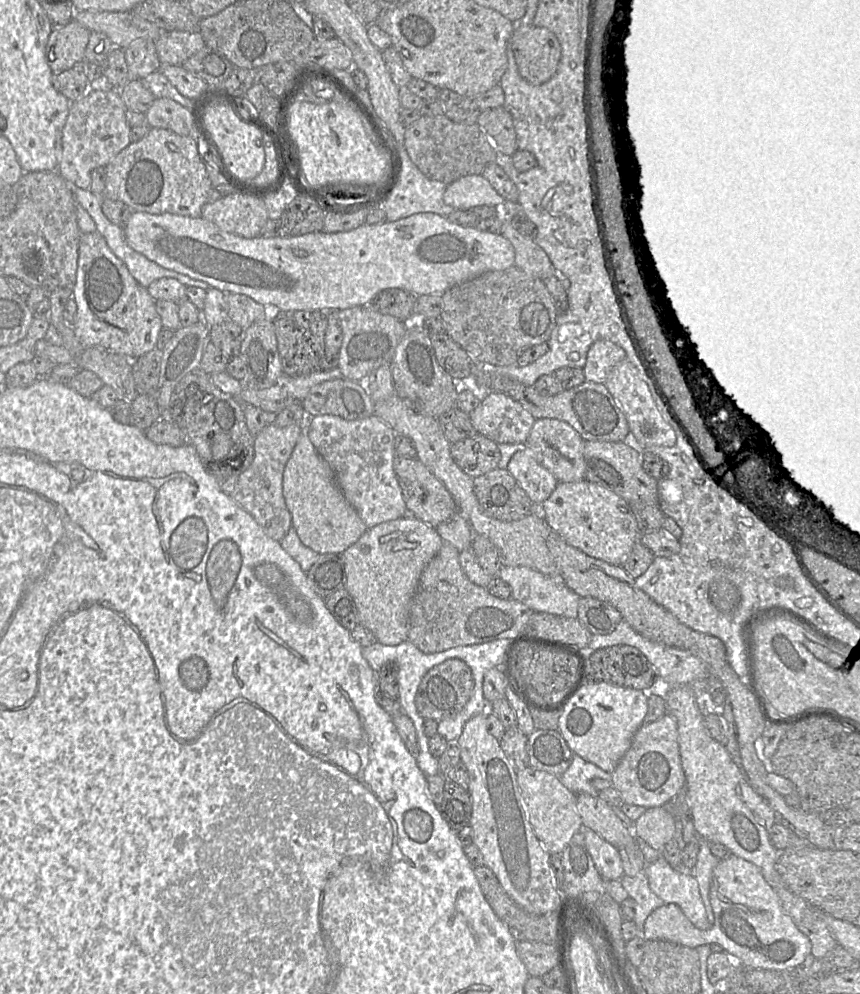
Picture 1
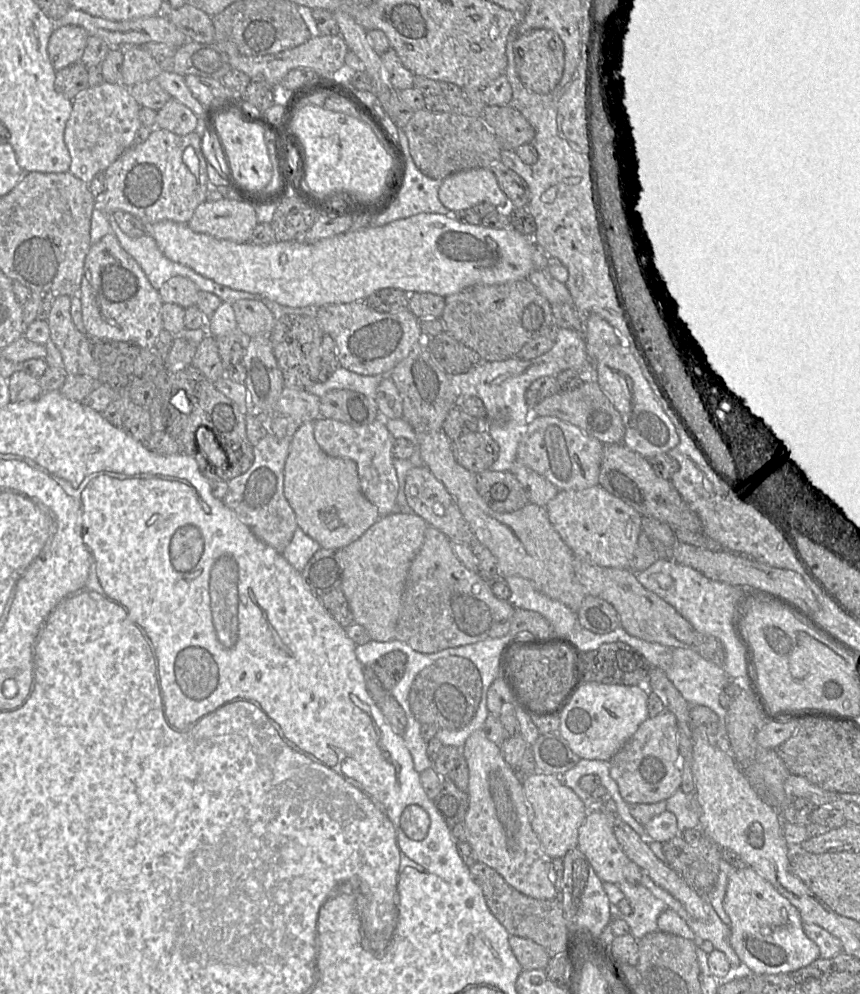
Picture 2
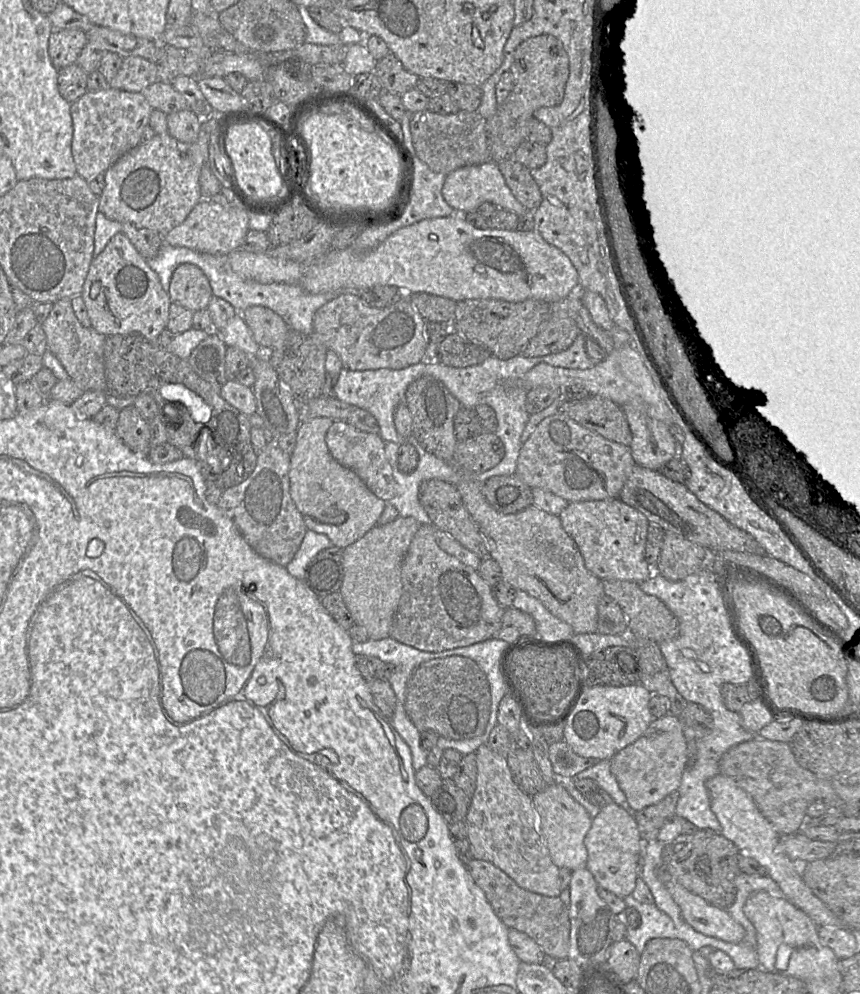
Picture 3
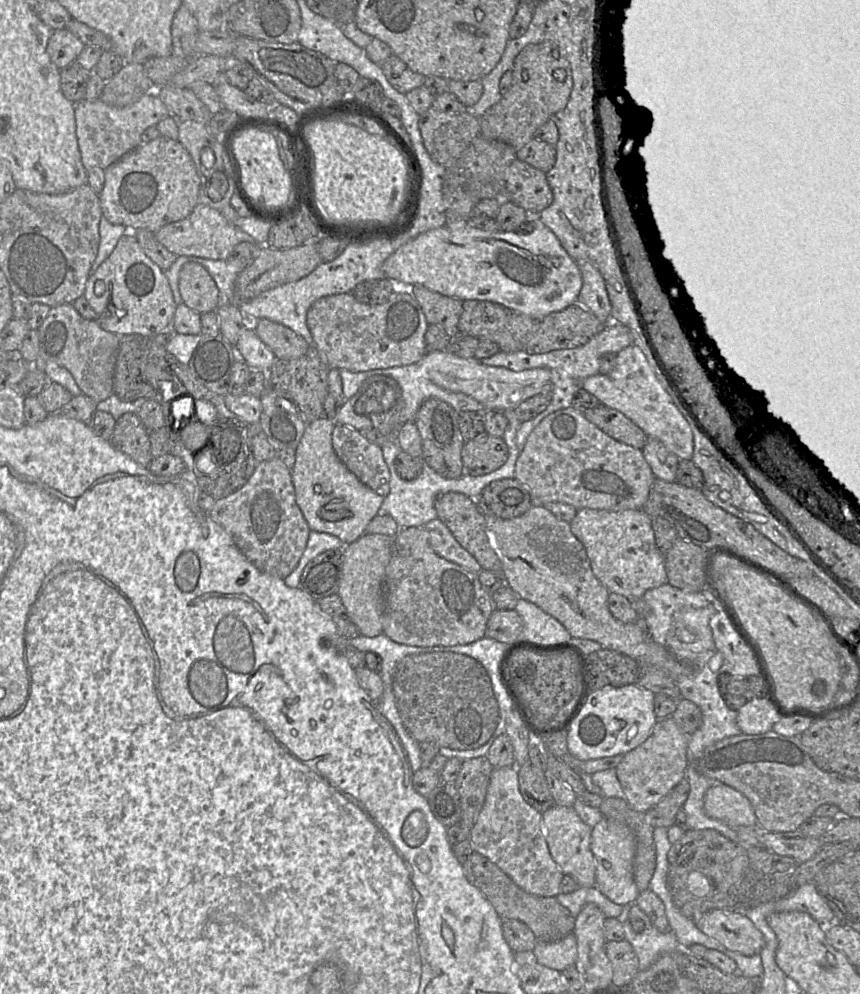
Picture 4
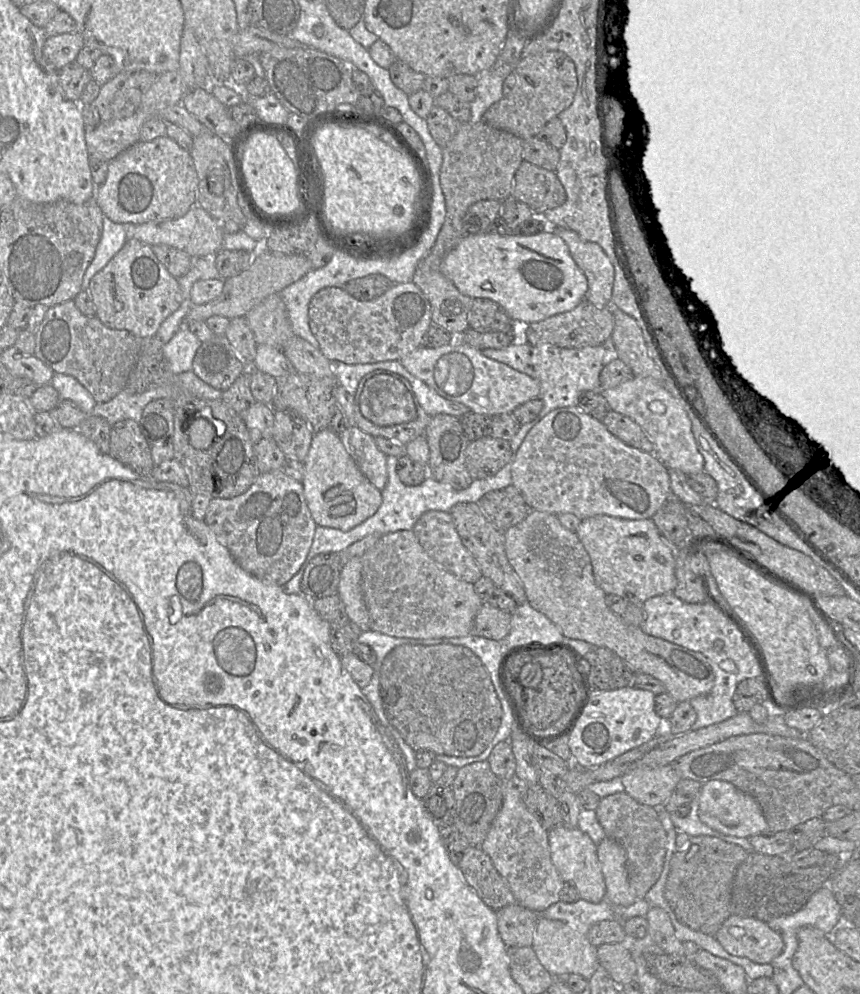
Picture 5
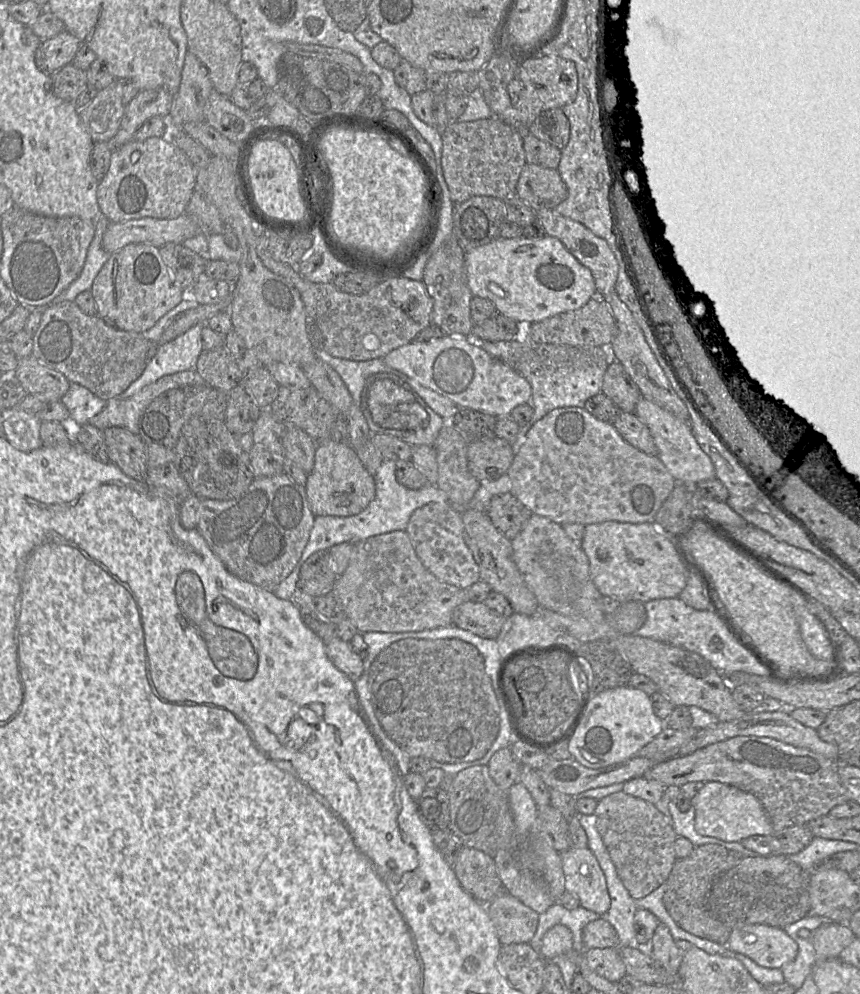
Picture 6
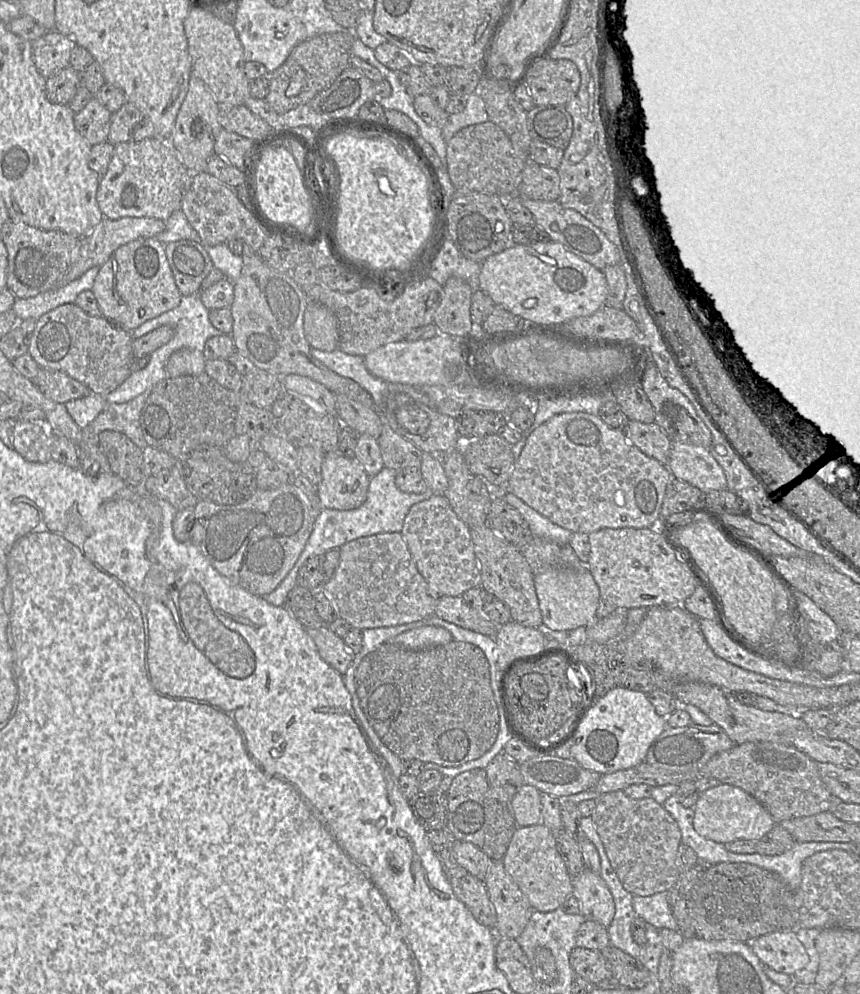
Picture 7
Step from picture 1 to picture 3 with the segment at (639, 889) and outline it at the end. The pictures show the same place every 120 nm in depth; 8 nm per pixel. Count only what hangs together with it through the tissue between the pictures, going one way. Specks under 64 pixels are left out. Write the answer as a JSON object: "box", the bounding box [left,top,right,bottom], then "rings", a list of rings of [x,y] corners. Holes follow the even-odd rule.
{"box":[624,895,677,954],"rings":[[[632,895],[624,899],[626,907],[637,910],[641,917],[639,927],[633,928],[628,920],[626,924],[626,940],[635,946],[641,954],[647,942],[654,938],[677,938],[677,932],[672,919],[659,910],[654,904],[643,904],[634,899]]]}

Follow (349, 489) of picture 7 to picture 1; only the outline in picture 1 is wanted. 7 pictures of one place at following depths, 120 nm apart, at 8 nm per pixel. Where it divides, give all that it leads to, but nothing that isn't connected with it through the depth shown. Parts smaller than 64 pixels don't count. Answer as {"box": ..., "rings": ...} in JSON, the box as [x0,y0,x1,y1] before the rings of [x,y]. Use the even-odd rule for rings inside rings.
{"box":[283,423,368,554],"rings":[[[305,423],[284,469],[283,496],[299,539],[318,554],[342,554],[368,529],[356,509],[344,497],[332,468],[315,450]]]}

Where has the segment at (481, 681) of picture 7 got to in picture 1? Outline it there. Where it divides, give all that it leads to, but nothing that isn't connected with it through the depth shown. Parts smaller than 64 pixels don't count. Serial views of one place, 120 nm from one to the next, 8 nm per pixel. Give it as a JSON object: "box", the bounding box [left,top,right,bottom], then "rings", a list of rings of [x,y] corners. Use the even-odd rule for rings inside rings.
{"box":[415,658,475,722],"rings":[[[450,658],[434,666],[422,677],[415,696],[415,706],[423,719],[440,722],[459,713],[470,699],[475,678],[470,666],[462,659]]]}

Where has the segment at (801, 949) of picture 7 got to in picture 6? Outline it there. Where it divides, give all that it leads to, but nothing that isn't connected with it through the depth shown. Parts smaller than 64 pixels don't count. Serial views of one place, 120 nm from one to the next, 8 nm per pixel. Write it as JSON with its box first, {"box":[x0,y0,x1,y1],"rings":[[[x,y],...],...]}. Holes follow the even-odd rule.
{"box":[726,924,797,968],"rings":[[[748,924],[735,927],[726,946],[765,968],[780,968],[793,961],[797,943],[779,927]]]}

